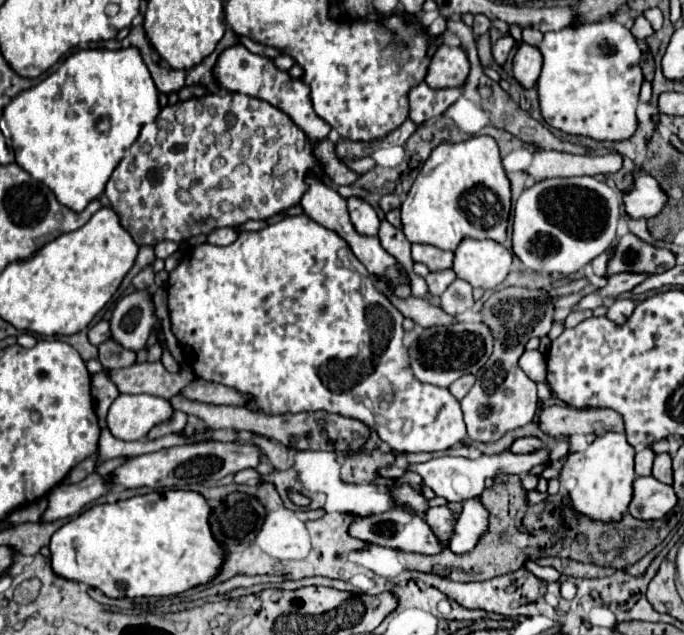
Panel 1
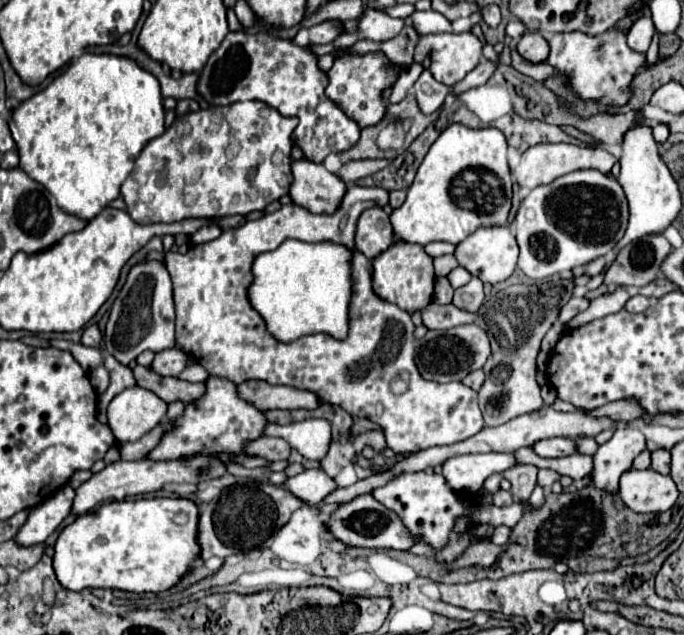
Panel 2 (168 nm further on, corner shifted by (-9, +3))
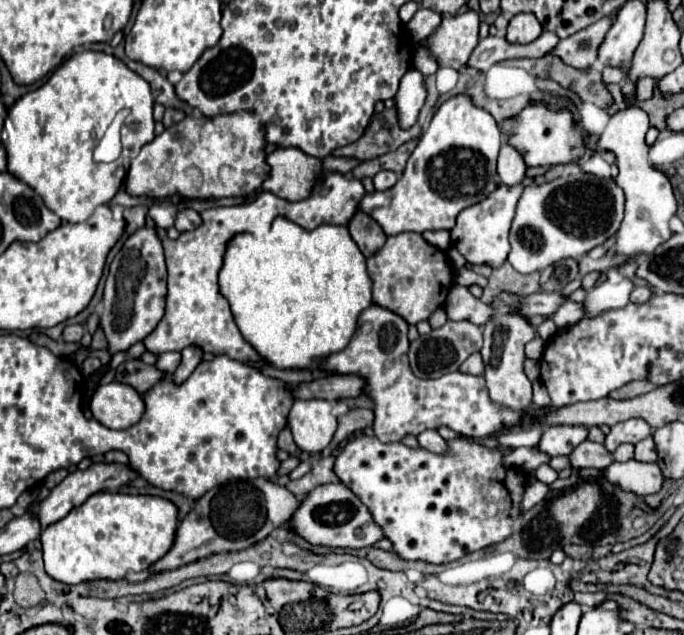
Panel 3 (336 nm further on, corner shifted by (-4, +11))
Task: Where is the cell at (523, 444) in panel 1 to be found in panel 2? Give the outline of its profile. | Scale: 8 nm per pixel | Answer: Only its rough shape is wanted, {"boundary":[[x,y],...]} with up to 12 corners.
{"boundary":[[566,437],[542,439],[532,445],[540,457],[576,453],[576,441]]}

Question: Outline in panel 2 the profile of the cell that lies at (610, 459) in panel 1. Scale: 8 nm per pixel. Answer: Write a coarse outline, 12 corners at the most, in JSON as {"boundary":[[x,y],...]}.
{"boundary":[[620,425],[594,453],[592,485],[618,493],[618,479],[646,449],[636,425]]}

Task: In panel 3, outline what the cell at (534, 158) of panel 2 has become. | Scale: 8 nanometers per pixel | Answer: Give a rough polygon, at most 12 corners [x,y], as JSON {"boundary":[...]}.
{"boundary":[[503,145],[497,175],[505,185],[527,177],[523,155]]}

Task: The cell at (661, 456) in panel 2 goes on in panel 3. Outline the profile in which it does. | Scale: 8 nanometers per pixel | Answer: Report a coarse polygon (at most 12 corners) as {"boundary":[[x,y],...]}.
{"boundary":[[653,437],[635,445],[635,459],[645,463],[657,461]]}

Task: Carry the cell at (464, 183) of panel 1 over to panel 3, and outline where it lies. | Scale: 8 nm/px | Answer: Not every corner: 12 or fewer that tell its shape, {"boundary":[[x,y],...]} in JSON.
{"boundary":[[455,95],[397,185],[359,209],[387,235],[451,231],[497,189],[493,115]]}

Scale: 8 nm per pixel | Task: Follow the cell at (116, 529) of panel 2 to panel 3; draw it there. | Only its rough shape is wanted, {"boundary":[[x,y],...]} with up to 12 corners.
{"boundary":[[95,493],[41,533],[67,585],[123,579],[173,547],[179,507]]}

